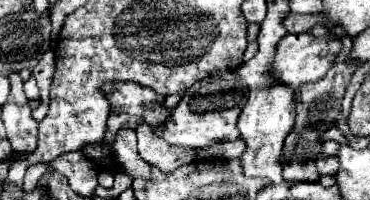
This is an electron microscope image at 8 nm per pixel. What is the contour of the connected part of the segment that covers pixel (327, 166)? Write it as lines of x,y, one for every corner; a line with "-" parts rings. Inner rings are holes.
318,157
316,165
318,165
320,175
336,175
338,167
340,167
340,163
338,163
336,157

